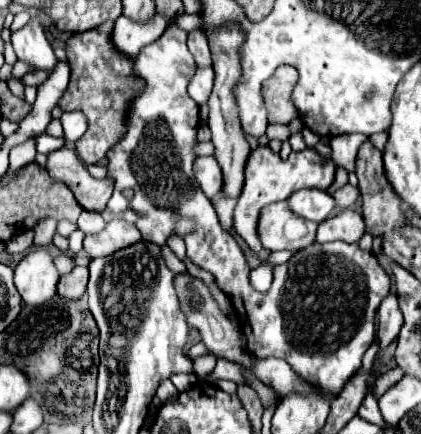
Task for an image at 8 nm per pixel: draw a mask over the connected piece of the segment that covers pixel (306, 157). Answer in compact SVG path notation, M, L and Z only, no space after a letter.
M257 146L251 150L247 164L245 164L245 186L241 190L241 196L235 206L235 232L247 242L251 252L259 258L259 262L267 262L271 252L263 248L259 240L259 216L261 208L279 200L287 200L293 192L301 188L319 188L327 190L335 178L335 162L331 158L319 156L313 148L305 148L303 152L291 152L289 160L281 160L279 154L275 154L269 146Z

